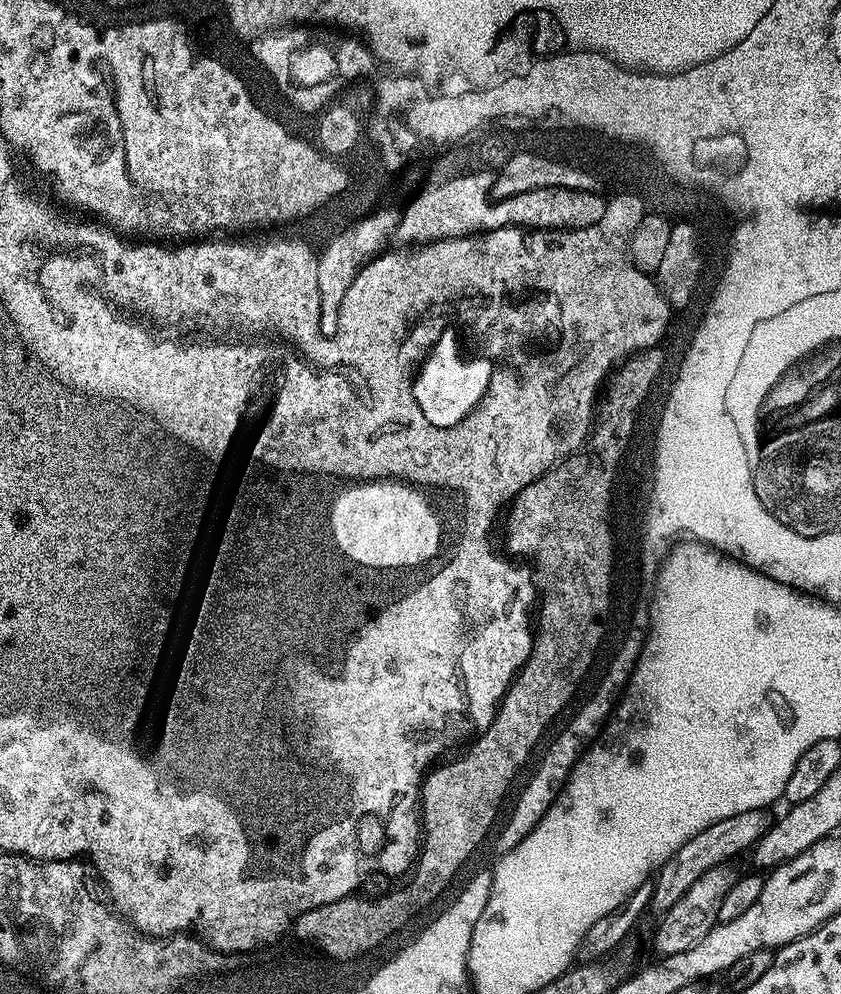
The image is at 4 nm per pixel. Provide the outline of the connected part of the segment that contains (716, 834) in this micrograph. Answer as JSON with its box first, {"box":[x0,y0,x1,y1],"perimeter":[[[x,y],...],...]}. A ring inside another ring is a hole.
{"box":[650,808,774,914],"perimeter":[[[755,808],[754,810],[742,810],[742,814],[733,814],[731,818],[722,818],[722,822],[714,822],[714,826],[706,826],[706,830],[702,830],[698,834],[694,834],[690,838],[690,842],[686,842],[686,846],[682,846],[682,850],[678,850],[672,857],[662,865],[659,872],[655,873],[654,885],[650,892],[650,900],[660,914],[665,914],[670,910],[670,906],[674,906],[674,902],[678,902],[678,898],[682,898],[682,894],[686,894],[686,890],[694,882],[698,882],[698,878],[702,878],[702,874],[706,874],[706,870],[710,870],[719,864],[726,864],[735,861],[739,852],[744,852],[755,846],[761,838],[768,832],[768,829],[774,823],[774,816],[771,816],[768,808]]]}

